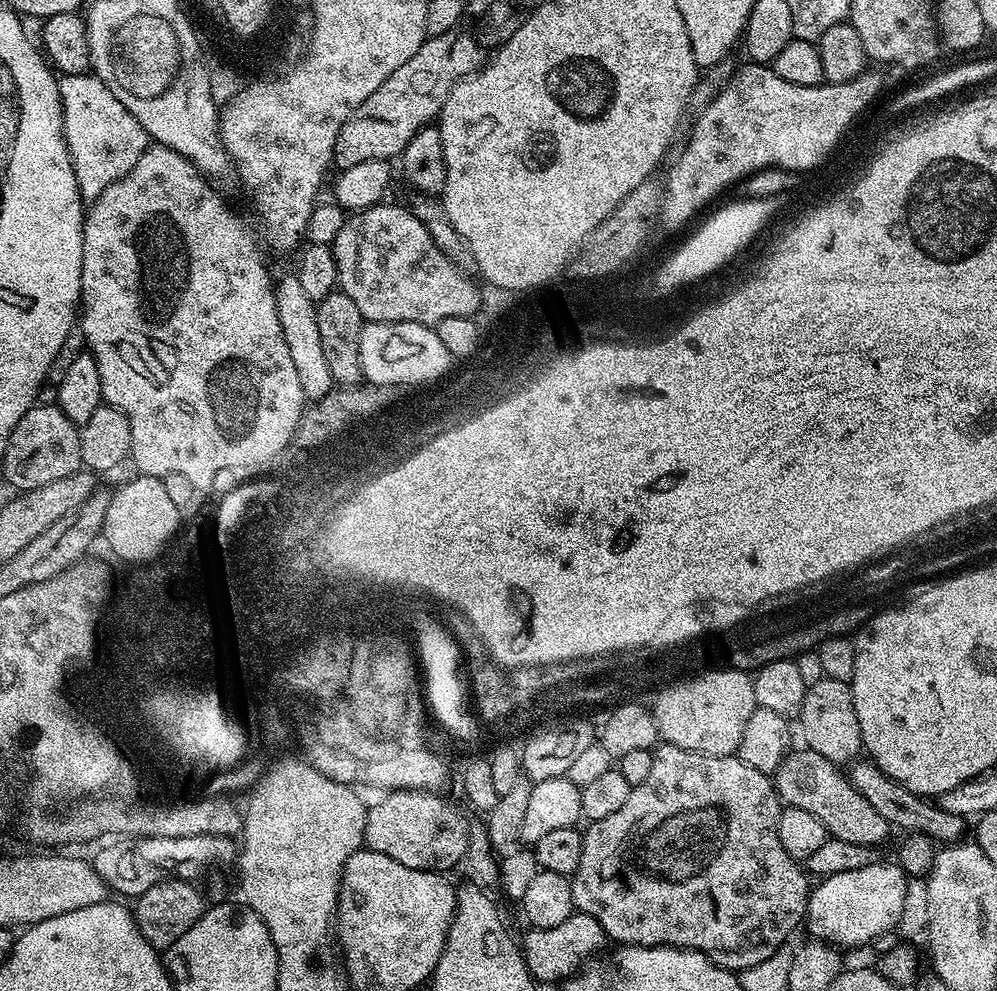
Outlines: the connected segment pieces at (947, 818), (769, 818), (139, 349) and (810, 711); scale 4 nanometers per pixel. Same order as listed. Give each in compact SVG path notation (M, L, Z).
M864 758L853 763L850 768L850 779L859 794L862 794L874 806L874 809L882 814L882 818L893 829L905 828L903 831L908 834L921 832L930 837L931 840L935 840L940 846L949 846L965 839L965 817L947 813L946 810L933 803L931 799L906 790L906 786L894 782L894 778L887 776L878 765L872 763L871 759Z
M661 743L652 752L652 757L654 766L650 770L650 778L646 778L642 786L632 790L622 810L609 814L607 818L593 820L587 825L588 829L583 829L582 862L578 862L578 870L570 877L575 911L590 914L590 918L598 918L605 937L609 941L616 940L612 942L620 946L637 944L653 948L662 944L670 948L689 948L695 952L705 952L718 966L730 968L737 974L744 968L758 966L758 962L766 962L770 954L789 943L788 935L799 924L801 927L805 923L810 895L809 877L805 869L797 860L790 858L786 850L782 850L782 842L778 838L782 801L777 795L775 783L770 779L769 773L754 770L754 766L741 760L739 755L707 756L682 750L673 744Z
M153 143L147 147L143 154L138 158L137 164L129 173L126 173L121 180L114 182L106 187L99 197L91 201L84 217L84 237L82 238L82 282L80 283L80 302L79 307L82 311L78 316L78 328L82 333L87 351L92 353L94 362L98 362L98 378L102 386L102 400L107 407L116 408L130 422L130 442L132 450L130 453L131 463L136 463L135 471L141 476L159 476L166 474L186 474L190 482L198 490L212 488L220 483L224 475L228 472L236 474L239 481L254 480L257 477L263 477L268 467L287 450L288 444L293 443L296 428L300 425L300 417L304 415L306 407L306 397L302 390L302 382L298 378L298 370L294 370L294 361L290 358L290 346L286 346L286 338L282 338L282 322L278 320L278 306L276 305L276 290L274 287L274 276L268 273L268 268L264 265L264 256L260 253L260 248L256 245L256 240L252 237L252 232L228 209L228 204L215 192L213 185L205 177L200 175L200 171L182 154L174 150Z
M825 678L816 685L808 686L804 704L800 707L798 723L804 727L803 743L830 762L848 766L861 755L864 747L862 730L858 726L858 714L854 710L854 698L849 681Z

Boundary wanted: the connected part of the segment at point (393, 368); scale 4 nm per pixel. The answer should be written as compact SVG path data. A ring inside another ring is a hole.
M368 322L358 338L358 362L362 366L362 377L370 384L389 384L389 381L427 380L430 376L443 373L445 365L454 359L442 346L435 327L418 322Z

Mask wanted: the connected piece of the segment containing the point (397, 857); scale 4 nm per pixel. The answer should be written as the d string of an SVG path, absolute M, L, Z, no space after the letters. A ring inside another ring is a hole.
M392 790L380 800L380 804L372 804L368 809L364 842L367 851L386 854L386 858L394 858L394 862L402 862L402 866L410 866L410 870L426 870L427 872L451 873L456 863L463 861L468 855L470 839L470 823L448 800L432 790Z

